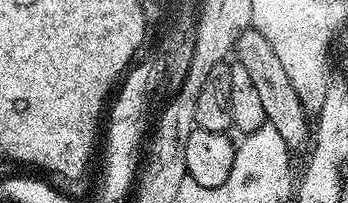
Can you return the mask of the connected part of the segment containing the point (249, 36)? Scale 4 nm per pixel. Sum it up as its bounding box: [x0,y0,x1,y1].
[235,30,311,152]

